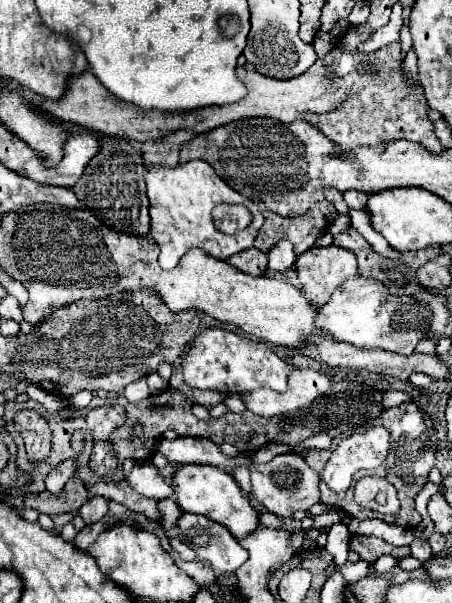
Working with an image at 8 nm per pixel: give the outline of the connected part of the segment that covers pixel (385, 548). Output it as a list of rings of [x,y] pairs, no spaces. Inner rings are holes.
[[[351,536],[349,550],[357,552],[361,556],[361,560],[367,560],[367,562],[375,562],[383,554],[391,554],[395,558],[405,558],[411,554],[409,546],[393,546],[381,538],[373,538],[373,536]]]

